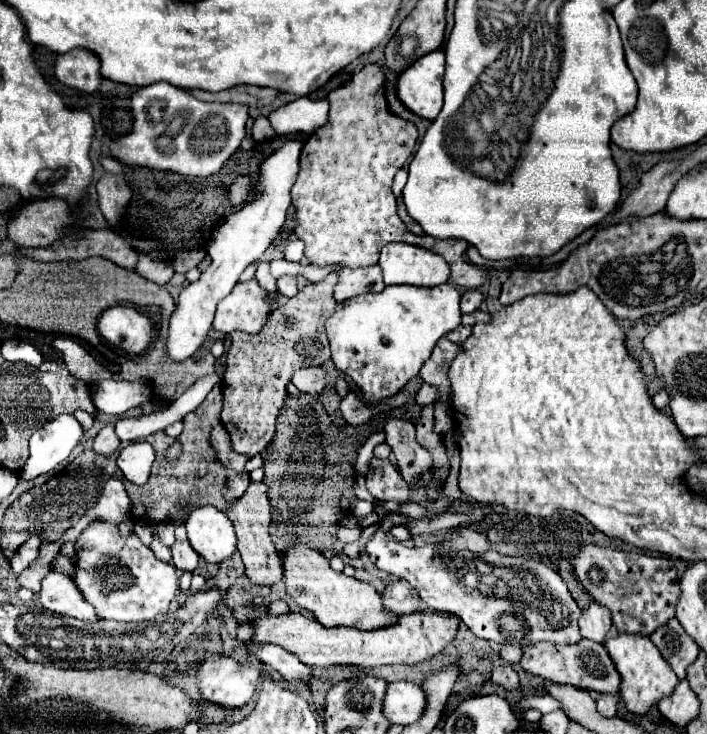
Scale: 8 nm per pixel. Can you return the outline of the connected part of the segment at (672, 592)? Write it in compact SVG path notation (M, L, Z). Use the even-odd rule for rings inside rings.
M584 546L574 558L574 574L590 596L612 614L612 624L618 634L650 636L670 618L674 618L676 602L680 598L678 574L668 558L608 550L600 546Z

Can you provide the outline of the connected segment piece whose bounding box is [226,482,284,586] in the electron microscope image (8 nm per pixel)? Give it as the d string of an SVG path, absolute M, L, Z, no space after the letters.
M250 482L250 488L246 490L244 498L240 502L232 502L232 510L226 512L226 516L232 520L236 532L238 532L238 552L242 556L242 562L246 566L246 576L252 584L258 586L272 586L278 580L282 580L282 560L274 548L274 542L270 538L268 526L270 526L270 502L268 502L268 488L266 484Z

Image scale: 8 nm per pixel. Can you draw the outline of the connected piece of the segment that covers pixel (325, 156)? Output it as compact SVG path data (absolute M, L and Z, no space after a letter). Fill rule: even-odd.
M362 68L356 76L352 76L350 82L330 92L328 102L330 102L330 120L326 126L322 126L320 130L312 134L314 140L308 140L304 144L302 156L300 156L300 174L292 186L292 206L296 208L296 218L298 218L298 226L294 232L306 244L304 254L310 260L310 264L314 266L338 264L342 268L372 266L376 264L376 256L386 244L406 242L406 244L414 244L414 246L420 246L420 248L426 248L444 256L444 260L452 268L452 274L450 274L452 284L464 286L464 288L482 286L486 282L488 272L480 266L464 262L468 242L436 240L428 234L414 236L398 218L396 198L392 194L392 178L410 158L418 140L418 130L412 122L396 118L394 114L388 112L388 106L384 102L384 82L372 80L372 78L366 80L366 72Z

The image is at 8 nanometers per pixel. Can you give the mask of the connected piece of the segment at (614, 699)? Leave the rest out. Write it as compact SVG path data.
M600 694L600 698L598 698L600 714L612 718L616 714L616 710L618 710L618 700L620 700L618 694Z

